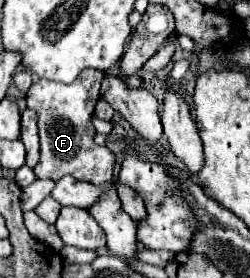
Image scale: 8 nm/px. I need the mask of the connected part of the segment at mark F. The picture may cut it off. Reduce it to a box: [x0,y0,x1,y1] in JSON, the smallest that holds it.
[27,68,115,184]

